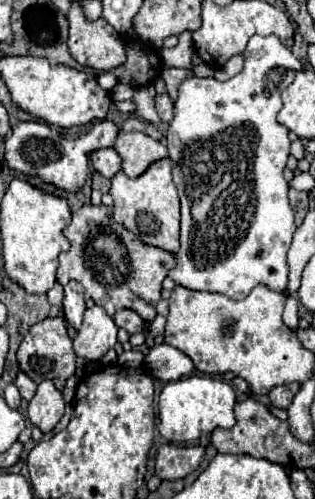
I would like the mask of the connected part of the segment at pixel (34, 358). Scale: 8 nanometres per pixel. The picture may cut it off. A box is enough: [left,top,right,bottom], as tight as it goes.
[18,318,76,390]

